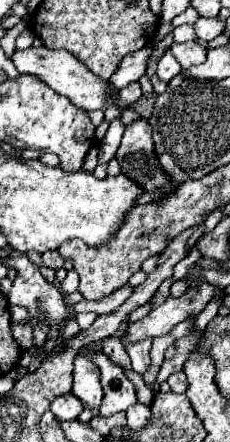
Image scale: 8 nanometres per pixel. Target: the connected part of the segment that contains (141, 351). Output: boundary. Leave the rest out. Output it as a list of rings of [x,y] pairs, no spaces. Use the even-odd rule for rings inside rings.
[[[122,337],[122,343],[126,347],[126,353],[130,355],[132,359],[132,367],[136,373],[144,373],[150,365],[150,345],[152,345],[152,339],[146,339],[146,341],[136,341],[136,343],[130,343],[126,337]]]

